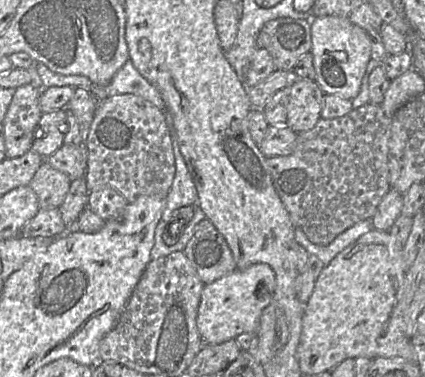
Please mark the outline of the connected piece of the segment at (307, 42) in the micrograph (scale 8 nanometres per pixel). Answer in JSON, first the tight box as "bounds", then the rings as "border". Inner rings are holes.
{"bounds":[257,17,312,72],"border":[[[281,17],[261,29],[257,45],[272,57],[276,71],[292,72],[298,60],[312,47],[311,20]]]}

